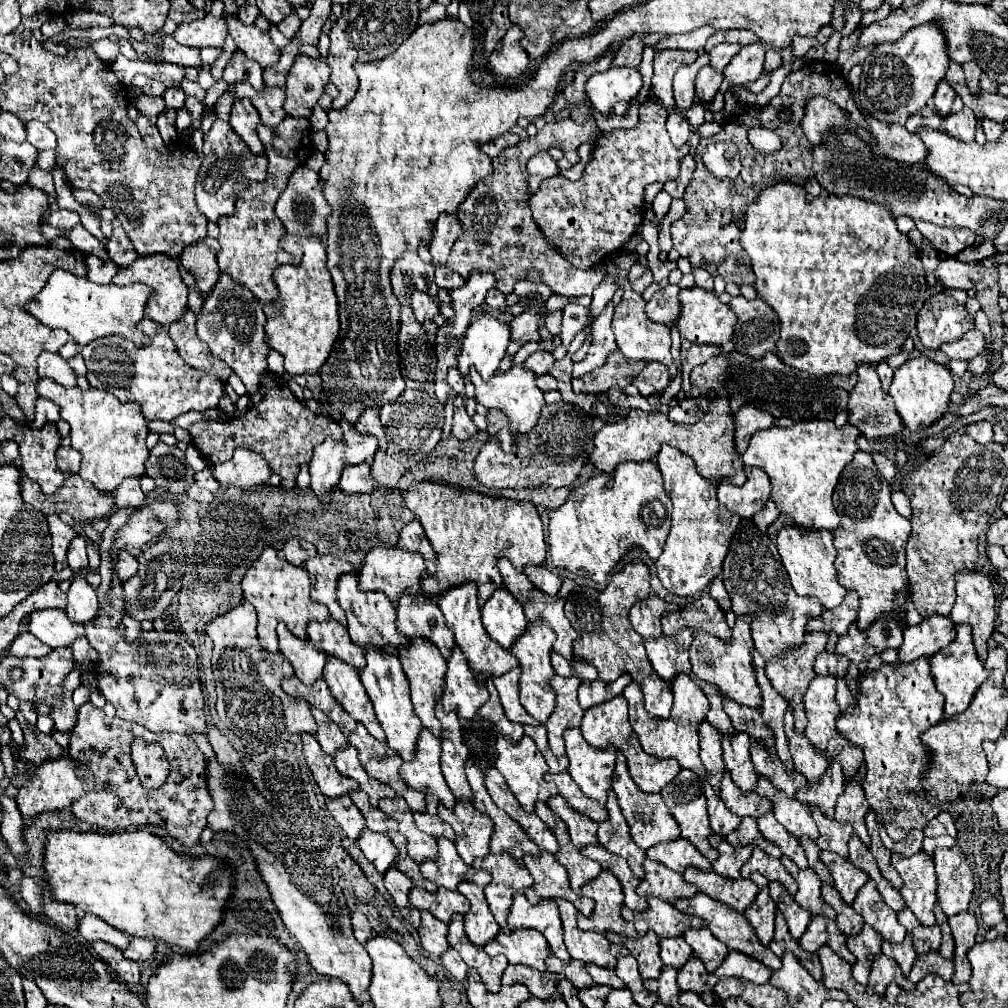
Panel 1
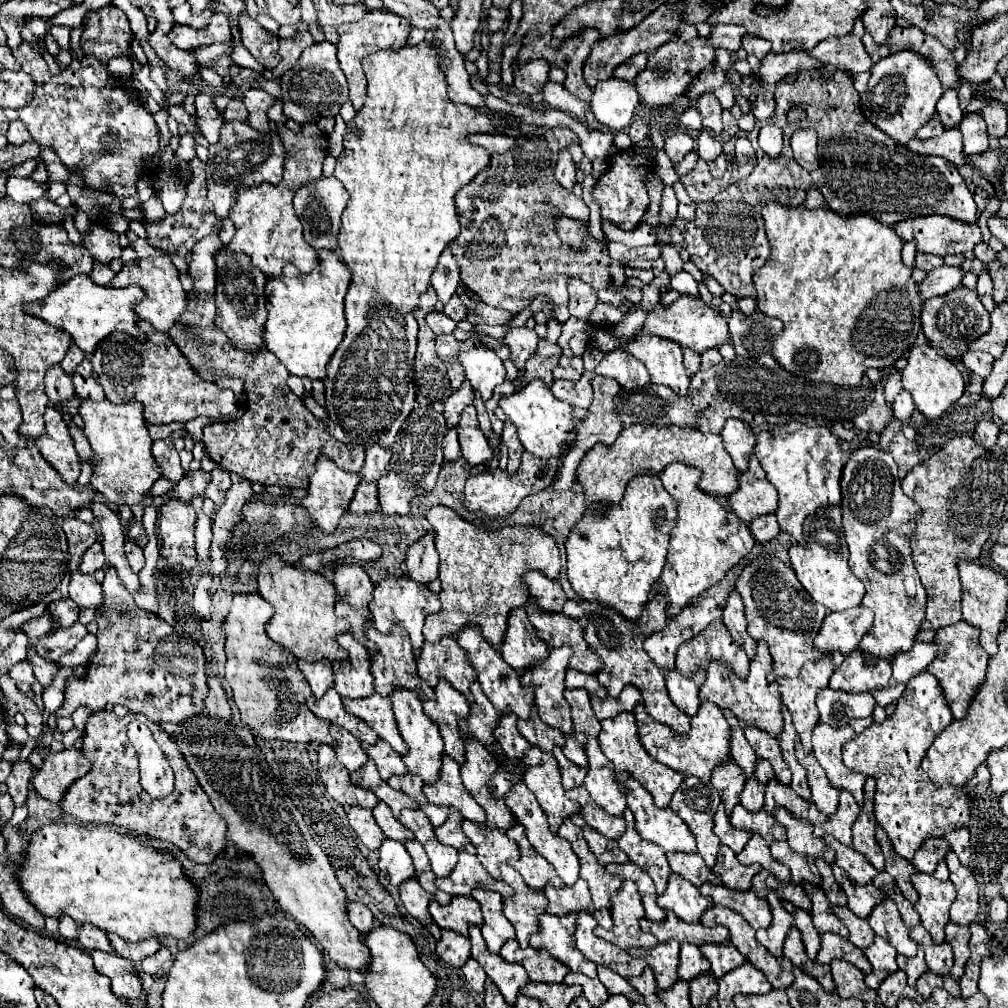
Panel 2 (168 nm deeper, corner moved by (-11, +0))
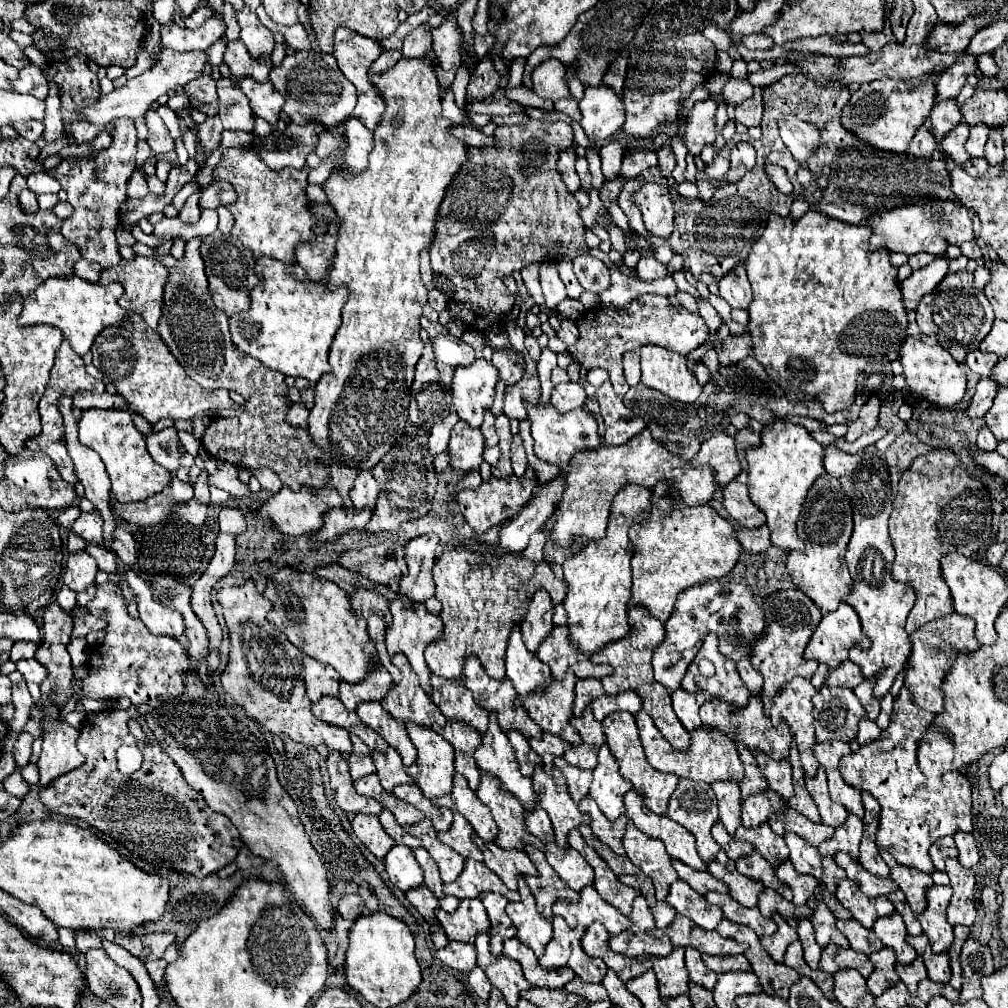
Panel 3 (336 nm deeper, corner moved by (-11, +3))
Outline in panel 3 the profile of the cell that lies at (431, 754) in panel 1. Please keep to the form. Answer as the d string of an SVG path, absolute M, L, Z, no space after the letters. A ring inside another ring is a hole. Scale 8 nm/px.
M455 773L453 779L453 791L449 795L433 799L437 807L447 807L455 813L461 813L475 829L475 833L487 841L493 843L497 837L497 823L491 817L491 811L475 797L475 793L469 789L467 779L463 779L459 773Z

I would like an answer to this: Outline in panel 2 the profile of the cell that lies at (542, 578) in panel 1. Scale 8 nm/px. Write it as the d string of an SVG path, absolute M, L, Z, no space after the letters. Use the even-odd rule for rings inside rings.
M539 570L527 572L527 576L523 576L523 584L527 586L529 596L533 596L537 600L541 610L561 612L563 604L567 602L567 596L565 596L561 584L557 580L543 576L543 572L539 572Z

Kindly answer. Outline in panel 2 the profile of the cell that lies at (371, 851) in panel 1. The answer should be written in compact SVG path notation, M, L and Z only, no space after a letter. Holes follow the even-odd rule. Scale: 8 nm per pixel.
M383 840L379 848L379 868L389 876L389 882L393 886L399 886L401 882L415 876L411 856L407 854L405 846L395 840Z

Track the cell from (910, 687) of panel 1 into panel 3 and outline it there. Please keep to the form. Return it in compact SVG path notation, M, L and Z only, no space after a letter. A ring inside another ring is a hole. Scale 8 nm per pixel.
M903 687L899 697L893 703L893 713L891 713L891 723L889 727L881 733L881 737L873 743L863 745L857 753L851 753L849 757L843 757L839 763L841 777L845 783L853 785L859 791L871 793L879 805L881 805L881 815L879 815L879 831L877 831L877 845L887 849L895 861L903 867L919 869L923 873L933 873L933 861L929 857L929 847L943 835L955 835L957 831L973 831L973 813L971 813L971 783L969 779L959 771L945 773L941 781L927 781L917 765L917 747L919 739L923 737L925 729L933 721L933 713L927 713L919 709L913 701L909 691Z

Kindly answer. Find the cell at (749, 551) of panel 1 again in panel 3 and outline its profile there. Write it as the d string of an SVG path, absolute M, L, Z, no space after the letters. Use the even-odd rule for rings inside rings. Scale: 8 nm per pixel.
M789 589L789 591L779 591L767 599L763 599L763 609L767 615L767 633L763 639L757 641L755 653L751 655L751 665L763 675L763 695L761 701L765 705L767 717L771 715L773 707L773 697L787 685L793 677L807 677L811 679L813 673L817 671L815 661L803 661L803 651L807 647L807 641L811 639L813 629L821 621L821 611L819 607L805 597L799 589Z

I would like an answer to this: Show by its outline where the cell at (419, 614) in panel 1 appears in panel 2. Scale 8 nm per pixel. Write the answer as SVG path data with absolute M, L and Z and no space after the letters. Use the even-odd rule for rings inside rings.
M445 636L435 644L425 642L415 660L417 660L419 676L425 678L429 686L435 686L437 680L443 676L471 702L469 684L475 680L475 670L467 660L467 652L459 648L453 636Z

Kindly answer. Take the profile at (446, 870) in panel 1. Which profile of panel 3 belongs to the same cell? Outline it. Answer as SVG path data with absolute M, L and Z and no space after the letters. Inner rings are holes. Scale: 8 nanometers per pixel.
M475 859L465 861L463 873L457 877L455 883L445 885L445 895L453 895L457 899L473 899L479 897L483 891L501 893L509 901L519 901L519 893L505 887L505 883L483 863Z

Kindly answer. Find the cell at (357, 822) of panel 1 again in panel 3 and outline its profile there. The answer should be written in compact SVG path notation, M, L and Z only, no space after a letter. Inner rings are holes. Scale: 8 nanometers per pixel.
M355 815L351 821L351 827L353 827L355 835L361 839L361 843L377 859L383 859L395 845L393 839L387 837L387 833L383 831L383 827L375 815Z

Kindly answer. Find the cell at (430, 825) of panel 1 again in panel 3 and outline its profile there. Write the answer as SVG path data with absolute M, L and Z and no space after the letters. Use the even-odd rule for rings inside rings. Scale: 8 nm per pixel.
M455 813L453 817L453 825L443 831L443 833L437 833L439 841L453 847L459 855L463 855L465 859L475 859L475 861L481 861L483 855L479 851L479 847L473 843L473 827L465 821L463 815Z

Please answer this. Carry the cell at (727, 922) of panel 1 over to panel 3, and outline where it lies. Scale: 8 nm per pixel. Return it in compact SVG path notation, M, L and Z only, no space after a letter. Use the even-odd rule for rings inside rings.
M723 919L721 925L717 927L717 933L747 945L745 957L751 963L753 973L759 977L759 981L763 985L763 993L767 993L771 997L779 997L779 999L789 999L789 987L795 981L799 981L799 973L787 965L775 963L767 955L767 951L761 949L759 937L755 935L753 929L747 929L743 925L735 925L735 923Z

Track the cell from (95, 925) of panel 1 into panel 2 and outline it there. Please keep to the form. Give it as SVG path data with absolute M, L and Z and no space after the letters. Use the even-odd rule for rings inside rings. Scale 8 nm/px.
M107 934L109 940L111 940L111 946L115 948L115 952L123 958L129 958L129 960L135 960L135 962L141 962L143 958L155 954L159 950L159 940L157 938L149 938L149 940L143 940L143 942L137 942L137 944L131 944L119 936L111 936Z

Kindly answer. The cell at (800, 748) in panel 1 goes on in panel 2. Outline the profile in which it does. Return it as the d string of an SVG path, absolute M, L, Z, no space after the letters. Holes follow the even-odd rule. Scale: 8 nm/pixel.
M799 738L795 742L795 752L797 752L799 764L807 770L807 780L809 780L809 786L811 786L811 792L813 792L813 802L817 804L817 808L821 812L831 816L837 810L837 804L839 804L839 790L835 790L835 788L831 788L831 784L827 784L827 776L825 776L823 768L819 766L819 762L815 760L813 754L803 752Z

